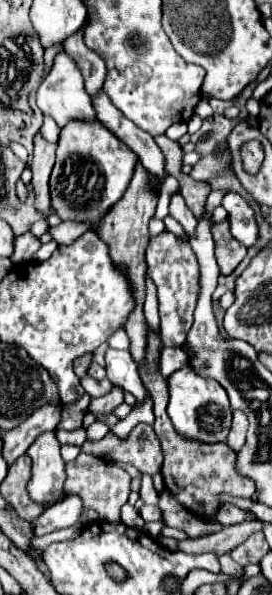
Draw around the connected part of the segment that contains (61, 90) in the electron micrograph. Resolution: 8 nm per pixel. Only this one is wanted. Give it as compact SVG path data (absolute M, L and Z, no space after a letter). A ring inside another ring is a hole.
M63 52L55 56L51 74L45 78L45 82L37 90L37 106L43 110L45 116L51 116L59 128L63 128L71 120L85 120L85 122L95 120L95 110L93 110L89 94L85 94L81 72L73 64L73 60L67 58Z

